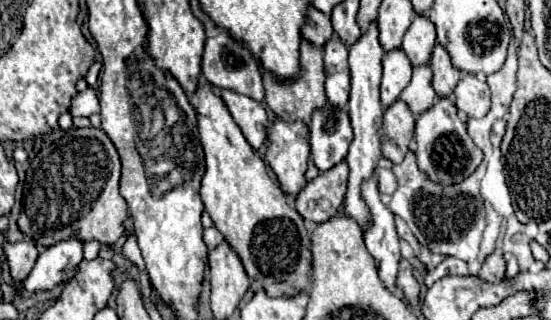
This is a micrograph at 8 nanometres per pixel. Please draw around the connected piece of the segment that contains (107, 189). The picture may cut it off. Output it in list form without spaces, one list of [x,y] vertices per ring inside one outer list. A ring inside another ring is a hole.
[[[92,126],[72,128],[32,160],[24,180],[24,208],[18,228],[28,240],[36,240],[40,250],[68,240],[68,236],[76,236],[80,242],[98,240],[102,246],[114,246],[124,234],[122,222],[128,216],[118,182],[120,160],[106,132]]]

